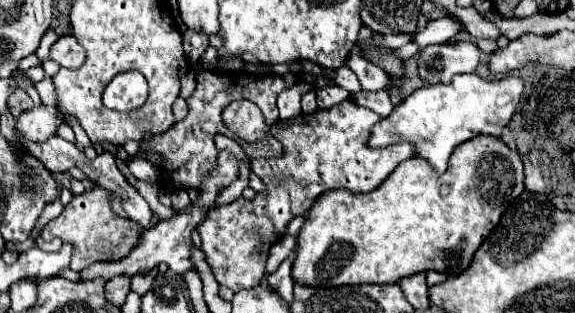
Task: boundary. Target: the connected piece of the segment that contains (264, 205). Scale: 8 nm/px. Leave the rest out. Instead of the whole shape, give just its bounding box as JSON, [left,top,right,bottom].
[197,100,413,292]

